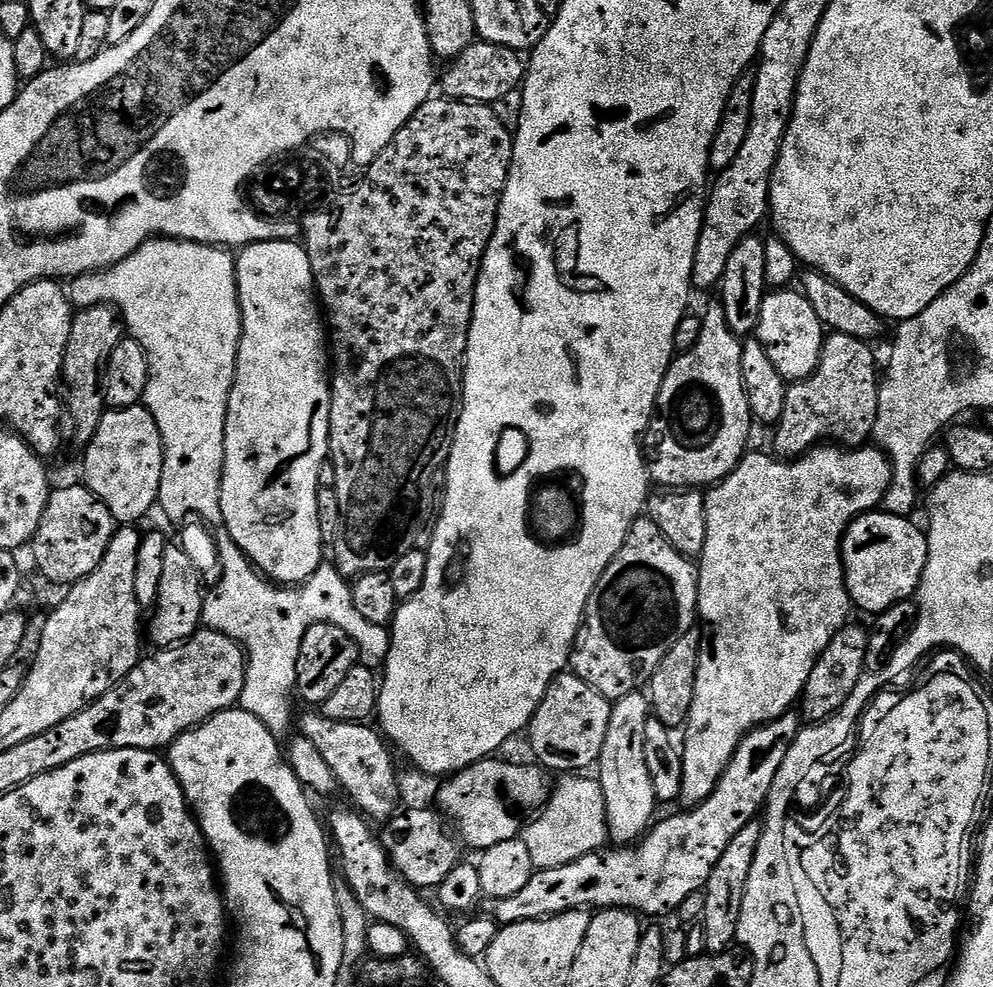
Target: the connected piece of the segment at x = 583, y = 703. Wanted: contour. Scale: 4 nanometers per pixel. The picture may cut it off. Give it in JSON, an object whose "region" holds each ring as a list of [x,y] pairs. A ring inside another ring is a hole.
{"region":[[[571,674],[555,676],[526,729],[532,752],[537,756],[535,759],[545,769],[553,768],[559,774],[580,774],[591,764],[593,767],[602,754],[602,742],[606,742],[606,726],[610,724],[611,713],[609,700],[582,682],[582,678]]]}

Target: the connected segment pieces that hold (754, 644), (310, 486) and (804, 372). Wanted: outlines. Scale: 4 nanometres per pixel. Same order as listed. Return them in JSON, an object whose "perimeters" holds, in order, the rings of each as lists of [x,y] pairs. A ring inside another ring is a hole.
{"perimeters":[[[[817,446],[811,452],[789,459],[785,462],[775,455],[763,456],[760,452],[749,451],[738,462],[738,466],[725,480],[711,485],[704,498],[706,510],[706,542],[702,554],[698,558],[698,594],[696,595],[696,611],[699,619],[709,624],[707,636],[700,642],[698,658],[698,674],[694,682],[694,702],[690,706],[688,722],[682,729],[684,744],[680,748],[682,758],[682,784],[680,800],[688,806],[701,804],[718,786],[730,758],[734,758],[734,750],[747,732],[752,732],[771,720],[777,720],[789,711],[804,694],[804,687],[810,678],[810,670],[814,670],[816,660],[830,646],[834,634],[838,634],[849,623],[851,612],[854,612],[852,599],[844,582],[844,567],[840,562],[840,541],[844,531],[865,512],[879,509],[884,503],[886,490],[892,485],[892,461],[879,447],[861,446],[847,449],[843,446]]],[[[261,239],[247,248],[239,249],[236,261],[236,289],[240,295],[240,321],[242,334],[236,355],[234,382],[228,399],[226,422],[224,423],[224,469],[220,479],[220,519],[223,531],[244,552],[245,558],[252,563],[257,572],[281,586],[303,584],[306,574],[314,568],[312,556],[325,551],[326,545],[319,533],[318,522],[318,466],[329,459],[328,435],[330,434],[330,402],[332,401],[332,385],[330,383],[330,345],[326,339],[326,328],[322,323],[322,312],[318,307],[318,297],[312,283],[310,258],[303,245],[295,239],[269,240]]],[[[772,290],[760,303],[760,317],[756,320],[755,339],[762,347],[766,358],[778,370],[785,382],[805,380],[820,361],[820,350],[826,339],[826,329],[813,312],[813,307],[796,290]]]]}

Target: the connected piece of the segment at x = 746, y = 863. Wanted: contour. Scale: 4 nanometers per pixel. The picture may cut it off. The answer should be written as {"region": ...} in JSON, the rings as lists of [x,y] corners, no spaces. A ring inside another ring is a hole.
{"region":[[[753,822],[742,826],[738,834],[726,846],[726,854],[718,858],[710,878],[702,890],[704,896],[704,921],[698,926],[704,931],[705,953],[727,952],[737,943],[738,918],[742,918],[742,898],[746,894],[746,878],[750,878],[750,866],[754,866],[754,850],[760,837],[761,825]]]}

